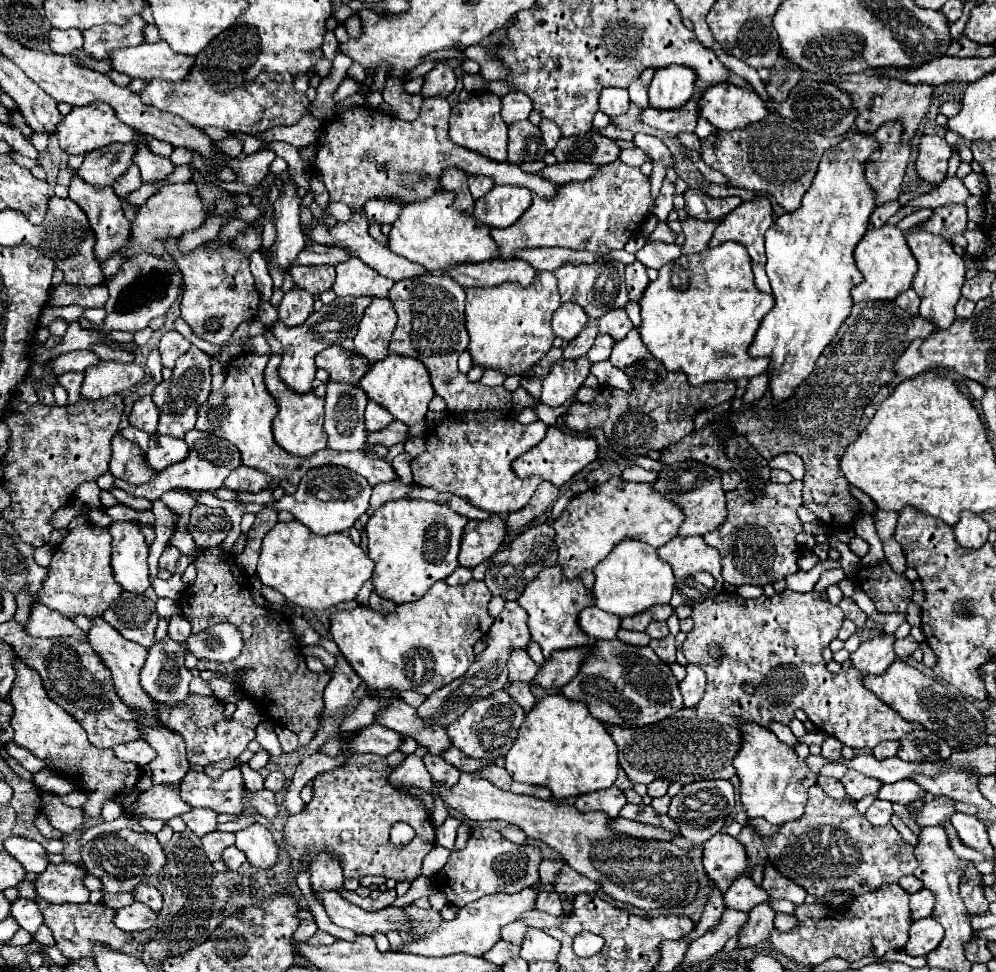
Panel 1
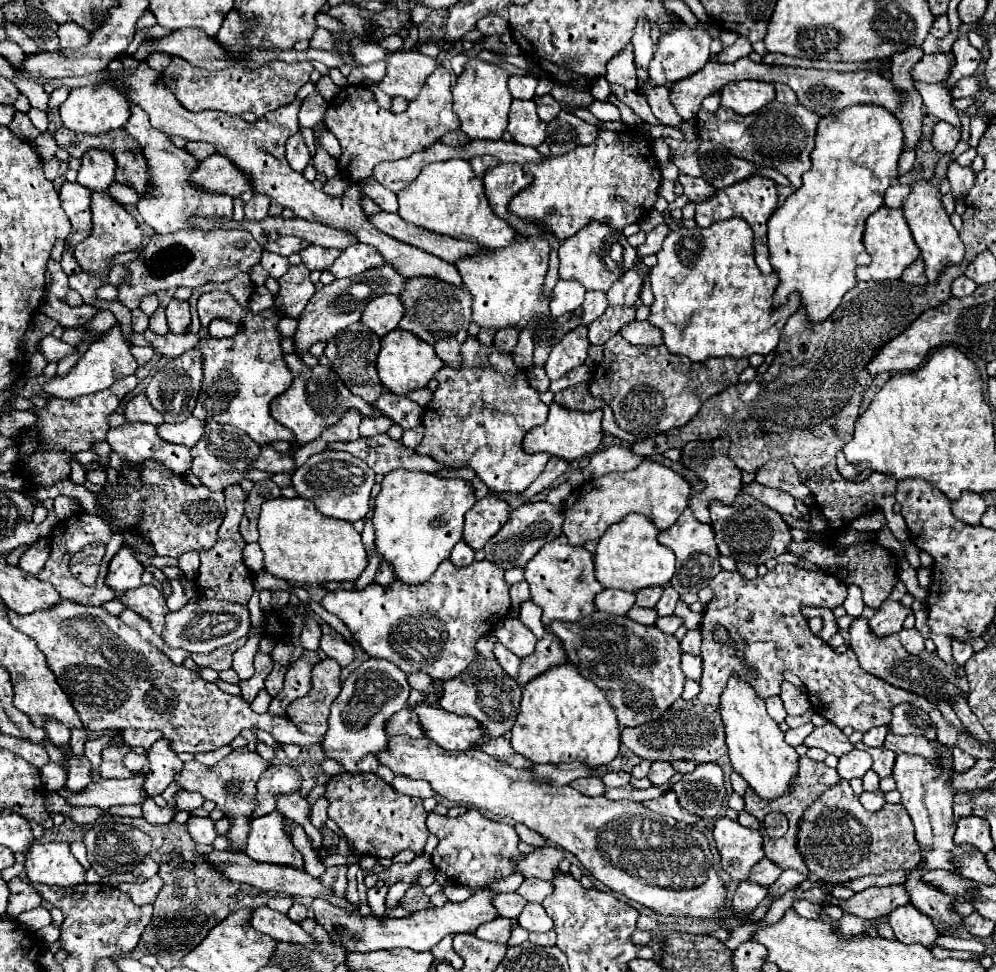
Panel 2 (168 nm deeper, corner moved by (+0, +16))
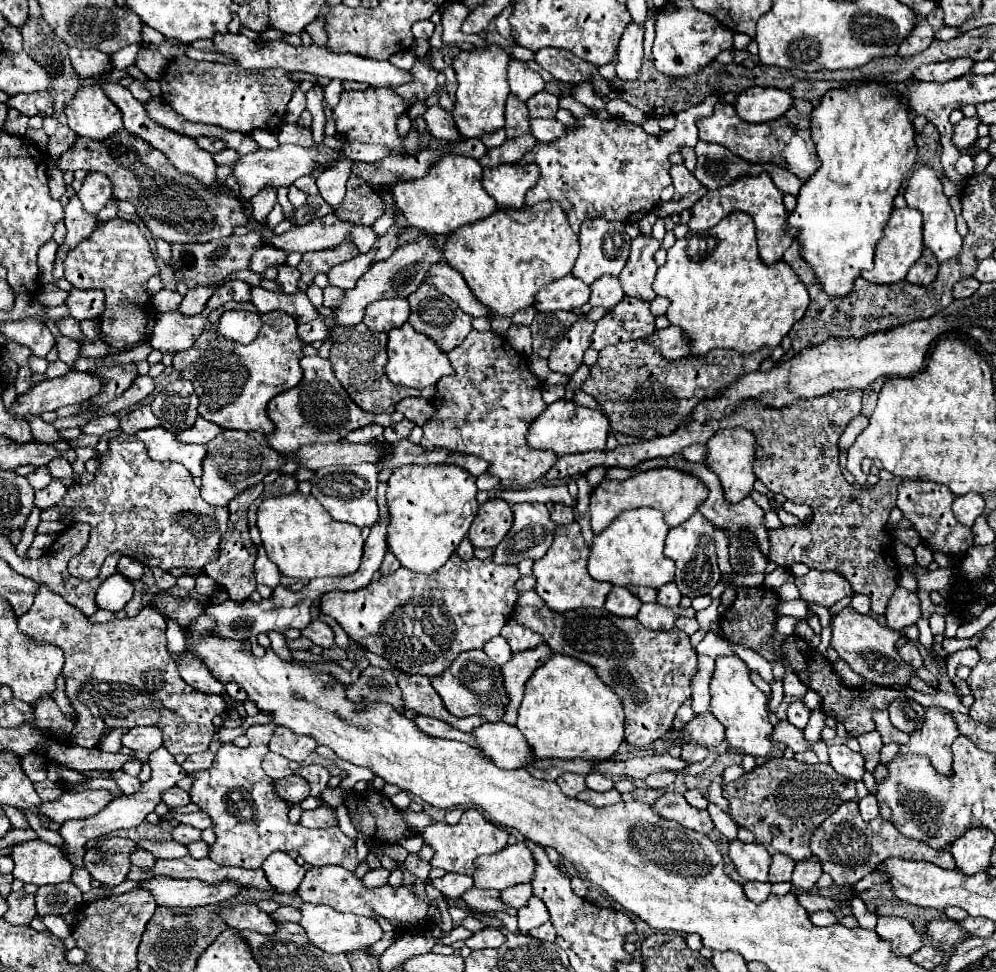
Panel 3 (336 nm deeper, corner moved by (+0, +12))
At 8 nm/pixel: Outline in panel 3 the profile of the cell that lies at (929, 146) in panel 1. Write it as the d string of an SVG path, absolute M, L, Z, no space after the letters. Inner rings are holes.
M963 118L959 124L953 126L953 144L963 150L977 140L977 126L979 118Z

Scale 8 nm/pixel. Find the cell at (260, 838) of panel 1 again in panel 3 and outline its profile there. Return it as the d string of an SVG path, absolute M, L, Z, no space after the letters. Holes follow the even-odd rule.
M273 852L267 856L265 864L261 866L263 872L267 874L267 880L277 892L291 894L297 890L297 886L305 878L305 868L299 866L289 854L285 852Z

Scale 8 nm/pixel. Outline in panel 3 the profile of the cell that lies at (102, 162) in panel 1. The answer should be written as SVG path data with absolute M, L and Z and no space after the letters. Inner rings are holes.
M89 172L77 196L87 212L97 214L111 198L111 180L103 172Z

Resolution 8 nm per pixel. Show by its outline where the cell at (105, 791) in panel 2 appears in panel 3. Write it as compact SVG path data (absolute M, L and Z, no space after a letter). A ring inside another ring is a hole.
M85 790L79 794L63 792L55 802L41 802L41 812L51 820L63 824L71 818L89 818L103 810L113 800L109 790Z

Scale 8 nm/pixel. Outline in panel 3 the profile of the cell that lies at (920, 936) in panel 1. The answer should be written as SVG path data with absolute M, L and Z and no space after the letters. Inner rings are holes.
M879 916L875 932L881 938L891 940L893 952L903 954L903 956L911 956L923 946L923 936L915 930L915 926L907 918Z

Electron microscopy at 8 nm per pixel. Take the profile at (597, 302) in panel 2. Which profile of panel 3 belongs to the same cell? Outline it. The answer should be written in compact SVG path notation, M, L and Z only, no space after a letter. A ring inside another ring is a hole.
M603 276L601 280L597 280L597 284L591 284L591 300L589 304L593 308L601 306L605 310L613 310L613 306L617 302L621 302L625 294L621 292L619 280L615 276Z

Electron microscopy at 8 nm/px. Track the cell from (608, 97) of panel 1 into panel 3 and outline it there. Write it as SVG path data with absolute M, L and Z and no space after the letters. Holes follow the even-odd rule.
M631 22L629 28L625 28L619 42L615 72L621 80L637 80L641 62L643 62L643 30Z

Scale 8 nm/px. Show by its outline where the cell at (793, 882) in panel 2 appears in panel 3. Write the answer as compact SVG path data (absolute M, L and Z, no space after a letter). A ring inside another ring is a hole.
M813 856L801 864L795 866L793 876L791 876L791 884L795 890L809 890L815 886L817 878L821 876L821 864L817 864L817 860L813 860Z

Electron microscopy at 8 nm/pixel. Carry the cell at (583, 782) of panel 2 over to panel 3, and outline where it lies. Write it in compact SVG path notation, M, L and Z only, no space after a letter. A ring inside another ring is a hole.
M563 774L561 778L557 778L557 784L563 790L563 794L571 798L577 798L583 790L587 790L585 776L579 776L579 774Z

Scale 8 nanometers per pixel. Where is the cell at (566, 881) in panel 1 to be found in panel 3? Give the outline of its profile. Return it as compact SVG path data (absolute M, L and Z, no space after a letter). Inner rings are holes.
M525 842L507 846L493 856L481 856L477 864L481 864L481 872L473 876L475 886L495 890L505 890L515 884L529 884L537 868L535 858Z

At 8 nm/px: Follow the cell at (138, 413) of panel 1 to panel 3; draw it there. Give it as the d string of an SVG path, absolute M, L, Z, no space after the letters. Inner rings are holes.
M139 406L139 408L121 416L121 430L125 434L135 434L139 430L155 428L159 424L161 424L161 420L157 420L157 416L151 412L149 406Z

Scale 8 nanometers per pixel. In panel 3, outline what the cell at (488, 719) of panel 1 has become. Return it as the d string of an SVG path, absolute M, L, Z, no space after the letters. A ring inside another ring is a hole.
M483 650L463 652L453 662L453 666L449 666L449 672L445 672L445 676L441 678L431 678L431 684L453 716L481 716L487 722L503 722L509 704L509 694L503 684L501 668Z

